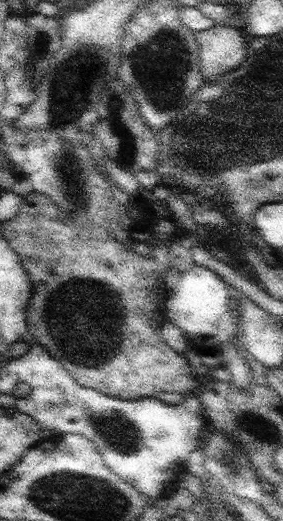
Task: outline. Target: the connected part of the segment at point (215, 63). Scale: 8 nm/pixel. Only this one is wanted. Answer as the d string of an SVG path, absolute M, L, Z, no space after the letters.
M223 23L196 34L200 49L200 70L204 83L237 70L248 54L248 36L241 26L238 29Z

